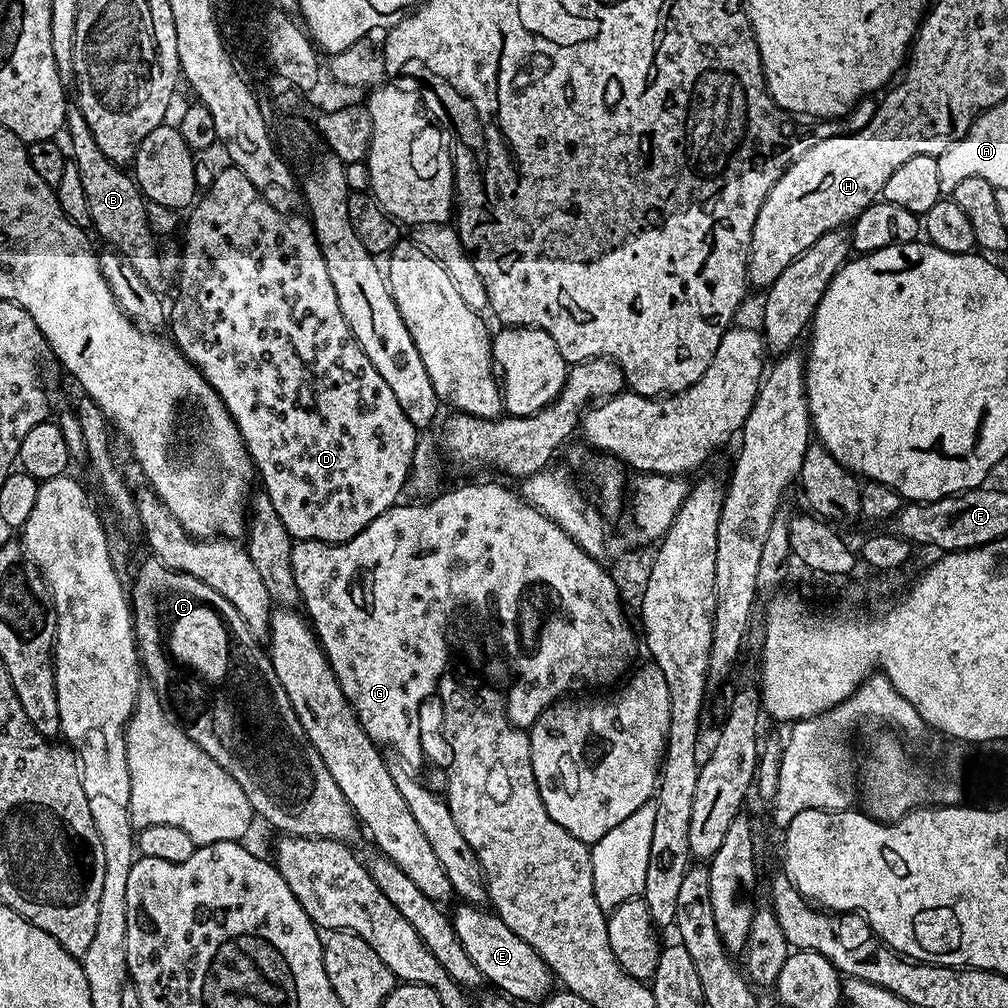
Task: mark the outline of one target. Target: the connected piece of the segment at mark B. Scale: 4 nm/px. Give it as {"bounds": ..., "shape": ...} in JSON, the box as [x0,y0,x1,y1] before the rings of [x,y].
{"bounds":[66,106,164,289],"shape":[[[79,106],[69,107],[68,119],[66,121],[66,133],[68,132],[67,151],[70,158],[74,162],[74,166],[78,166],[78,175],[82,178],[82,190],[86,190],[86,203],[90,205],[90,218],[92,219],[91,227],[96,228],[96,232],[105,240],[109,249],[119,252],[120,257],[134,268],[138,278],[142,278],[142,282],[146,282],[146,286],[154,289],[161,287],[160,283],[164,280],[164,260],[160,257],[160,248],[158,238],[150,230],[150,222],[148,221],[148,204],[144,199],[135,179],[131,175],[128,176],[123,167],[114,162],[110,162],[110,158],[106,158],[106,154],[102,154],[98,142],[94,142],[94,134],[90,134],[90,126],[86,126],[86,118],[82,114]]]}

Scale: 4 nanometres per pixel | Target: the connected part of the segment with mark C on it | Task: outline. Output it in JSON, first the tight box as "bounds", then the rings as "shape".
{"bounds":[130,559,358,842],"shape":[[[147,559],[141,562],[132,588],[130,584],[132,626],[147,683],[156,689],[186,735],[242,786],[242,794],[250,798],[253,813],[273,824],[277,833],[352,842],[358,829],[356,815],[342,790],[338,790],[338,782],[326,770],[326,762],[322,762],[318,750],[302,730],[302,722],[298,722],[298,714],[294,714],[294,706],[290,706],[278,674],[274,674],[272,657],[248,629],[242,614],[218,590],[206,586],[206,582],[170,570],[158,559]]]}

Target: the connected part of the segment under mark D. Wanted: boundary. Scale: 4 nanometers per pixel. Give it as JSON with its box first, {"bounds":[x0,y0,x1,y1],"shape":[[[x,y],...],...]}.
{"bounds":[170,166,418,544],"shape":[[[225,166],[221,172],[213,175],[210,187],[187,213],[184,253],[180,256],[180,281],[176,284],[176,301],[170,304],[170,336],[180,353],[204,375],[206,382],[210,382],[210,386],[222,398],[252,456],[259,483],[264,483],[261,484],[262,491],[268,495],[270,502],[274,502],[274,510],[278,510],[278,518],[282,518],[282,526],[286,526],[293,541],[321,540],[327,544],[345,544],[363,528],[370,526],[378,514],[401,499],[400,491],[406,488],[410,480],[418,429],[412,425],[410,418],[406,418],[406,414],[402,414],[402,406],[398,406],[398,398],[394,398],[390,386],[386,386],[386,378],[374,370],[374,362],[366,358],[362,346],[354,338],[342,314],[342,306],[338,306],[338,294],[334,294],[334,282],[330,282],[326,258],[322,258],[322,250],[311,223],[303,215],[287,220],[280,212],[283,211],[266,199],[254,182],[242,174],[242,170]]]}

